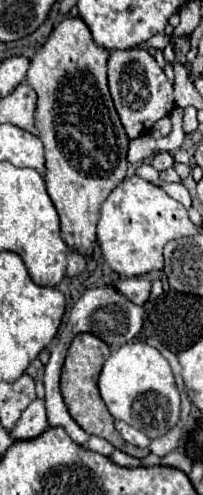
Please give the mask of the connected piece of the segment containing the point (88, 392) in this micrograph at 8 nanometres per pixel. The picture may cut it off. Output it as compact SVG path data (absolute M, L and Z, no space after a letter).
M78 334L70 344L70 350L68 350L68 356L66 356L66 362L62 368L62 396L64 396L64 402L68 406L70 416L88 434L106 438L114 444L114 448L132 454L132 450L128 450L130 448L128 442L124 442L124 438L120 438L118 430L114 428L114 418L108 412L108 408L106 408L106 404L98 392L98 376L100 376L102 364L108 360L108 356L110 356L110 348L106 342L102 342L94 334Z

